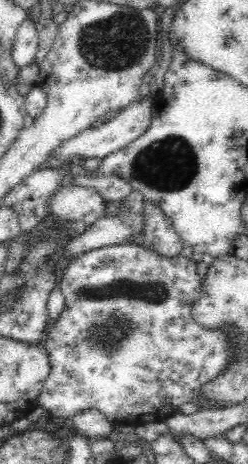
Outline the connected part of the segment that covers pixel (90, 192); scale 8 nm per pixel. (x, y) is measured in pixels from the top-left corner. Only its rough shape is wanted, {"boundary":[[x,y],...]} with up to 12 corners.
{"boundary":[[61,186],[48,211],[94,224],[105,201],[93,187]]}

